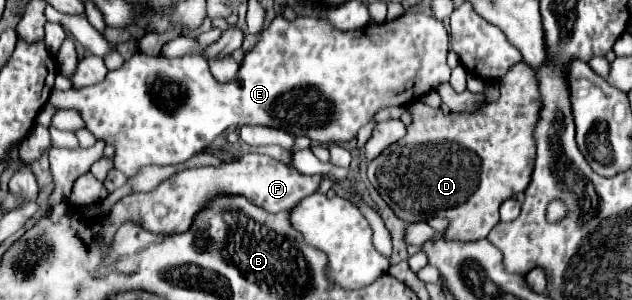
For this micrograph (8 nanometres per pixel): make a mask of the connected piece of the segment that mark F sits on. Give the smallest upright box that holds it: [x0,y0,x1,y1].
[102,154,324,246]

